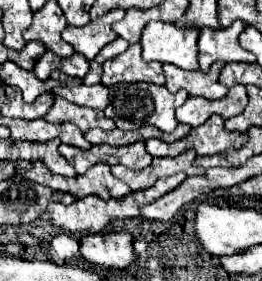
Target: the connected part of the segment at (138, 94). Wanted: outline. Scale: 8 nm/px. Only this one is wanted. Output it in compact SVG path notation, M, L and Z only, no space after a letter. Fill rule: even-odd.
M133 82L133 84L121 84L109 88L109 104L105 108L105 116L115 122L121 130L137 130L141 126L157 126L163 132L173 132L177 128L175 108L181 106L189 94L185 90L179 90L177 94L171 94L165 86L147 84L147 82Z

